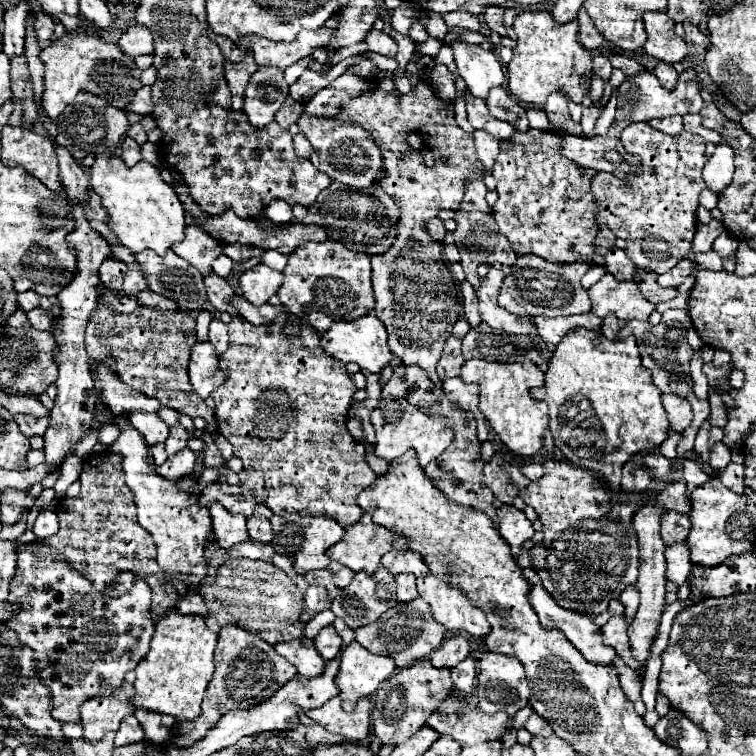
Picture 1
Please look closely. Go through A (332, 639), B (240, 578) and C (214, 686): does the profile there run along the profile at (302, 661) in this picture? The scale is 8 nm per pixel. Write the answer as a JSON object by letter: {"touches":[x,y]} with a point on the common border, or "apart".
{"A":{"touches":[318,651]},"B":{"touches":[288,640]},"C":{"touches":[284,659]}}

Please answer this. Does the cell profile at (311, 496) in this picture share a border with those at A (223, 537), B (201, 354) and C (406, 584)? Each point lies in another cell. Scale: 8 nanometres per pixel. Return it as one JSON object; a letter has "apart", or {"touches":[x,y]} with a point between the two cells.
{"A":"apart","B":{"touches":[224,371]},"C":"apart"}

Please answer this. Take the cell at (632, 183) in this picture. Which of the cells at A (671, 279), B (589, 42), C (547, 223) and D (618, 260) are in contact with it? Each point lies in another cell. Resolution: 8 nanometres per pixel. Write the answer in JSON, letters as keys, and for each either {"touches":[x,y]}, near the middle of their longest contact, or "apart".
{"A":{"touches":[673,267]},"B":"apart","C":{"touches":[594,201]},"D":{"touches":[630,259]}}

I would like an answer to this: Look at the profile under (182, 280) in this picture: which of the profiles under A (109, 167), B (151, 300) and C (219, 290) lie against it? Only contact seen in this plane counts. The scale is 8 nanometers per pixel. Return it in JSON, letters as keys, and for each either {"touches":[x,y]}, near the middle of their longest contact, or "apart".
{"A":{"touches":[153,251]},"B":{"touches":[164,297]},"C":{"touches":[205,291]}}

